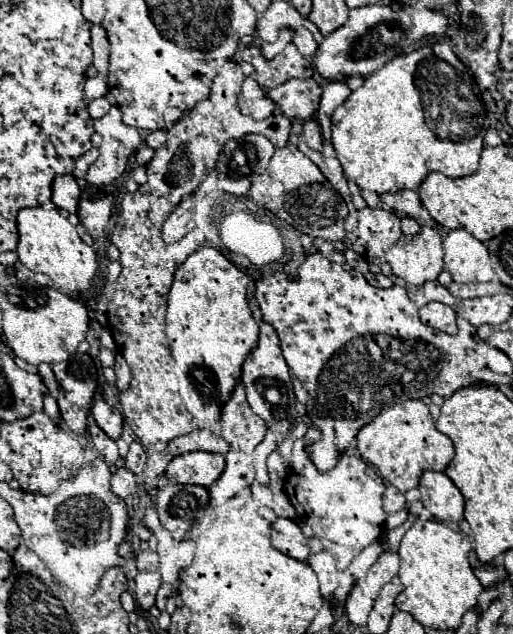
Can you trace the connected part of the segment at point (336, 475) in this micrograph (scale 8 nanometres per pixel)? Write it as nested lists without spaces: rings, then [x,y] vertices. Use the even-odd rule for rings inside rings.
[[[311,424],[305,438],[295,440],[293,472],[291,478],[287,478],[287,492],[295,508],[301,512],[303,520],[317,532],[317,536],[325,536],[337,544],[349,546],[359,552],[375,542],[387,518],[387,512],[383,508],[383,478],[369,462],[351,454],[339,454],[333,470],[323,474],[317,472],[311,460],[303,460],[303,444],[317,442],[319,438],[321,430]]]

